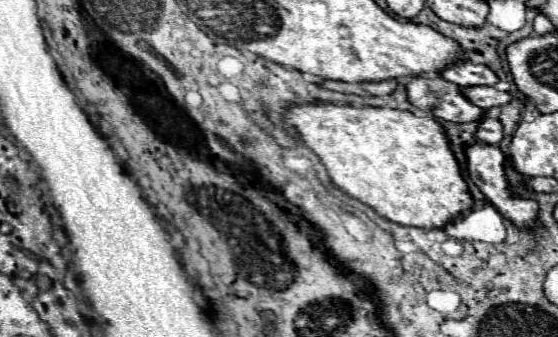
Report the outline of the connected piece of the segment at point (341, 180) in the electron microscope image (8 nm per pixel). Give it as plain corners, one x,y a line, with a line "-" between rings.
314,103
314,105
298,105
298,107
292,107
286,111
286,121
292,123
304,143
320,157
320,161
324,163
324,167
328,169
328,175
332,179
332,183
344,191
346,195
370,205
378,215
394,221
394,223
400,223
400,225
412,225
412,227
420,227
420,229
444,229
448,223
452,223
456,219
456,215
472,209
474,205
474,199
468,191
468,185
464,181
464,175
462,175
462,169
458,165
458,159
450,147
450,139
446,137
446,129
430,115
414,115
410,111
400,111
400,109
386,109
386,107
352,107
352,105
324,105
324,103

